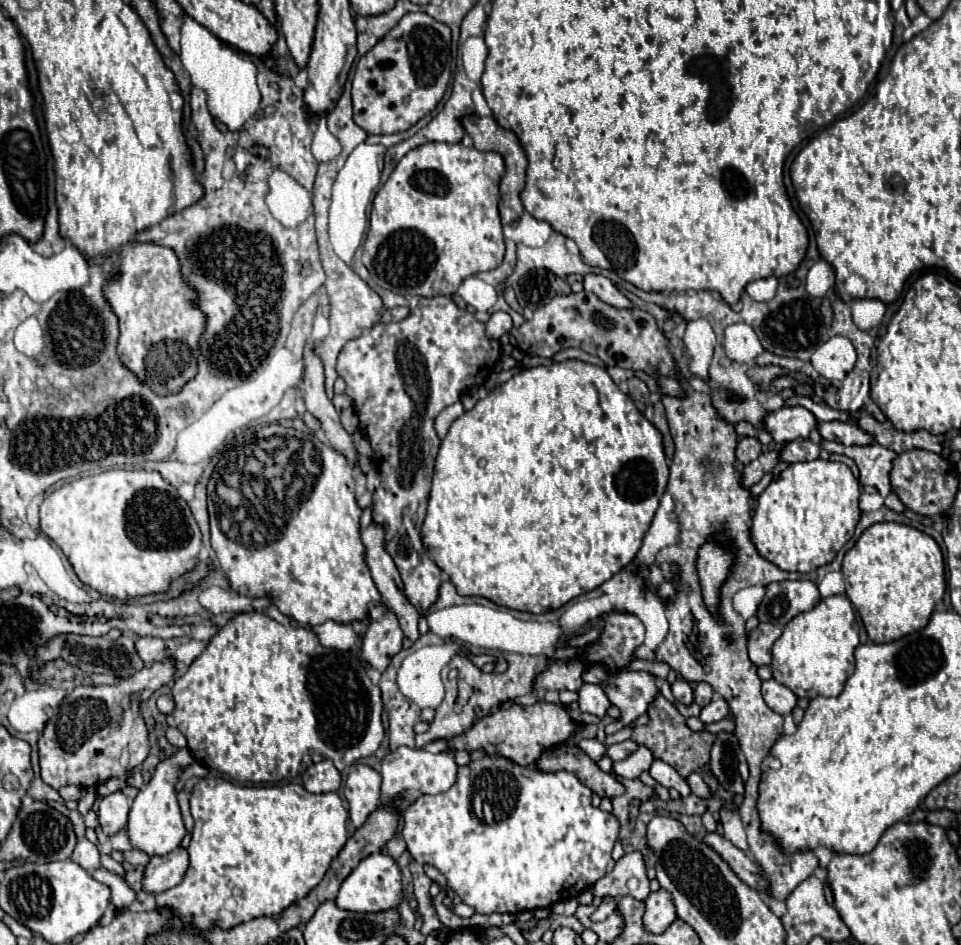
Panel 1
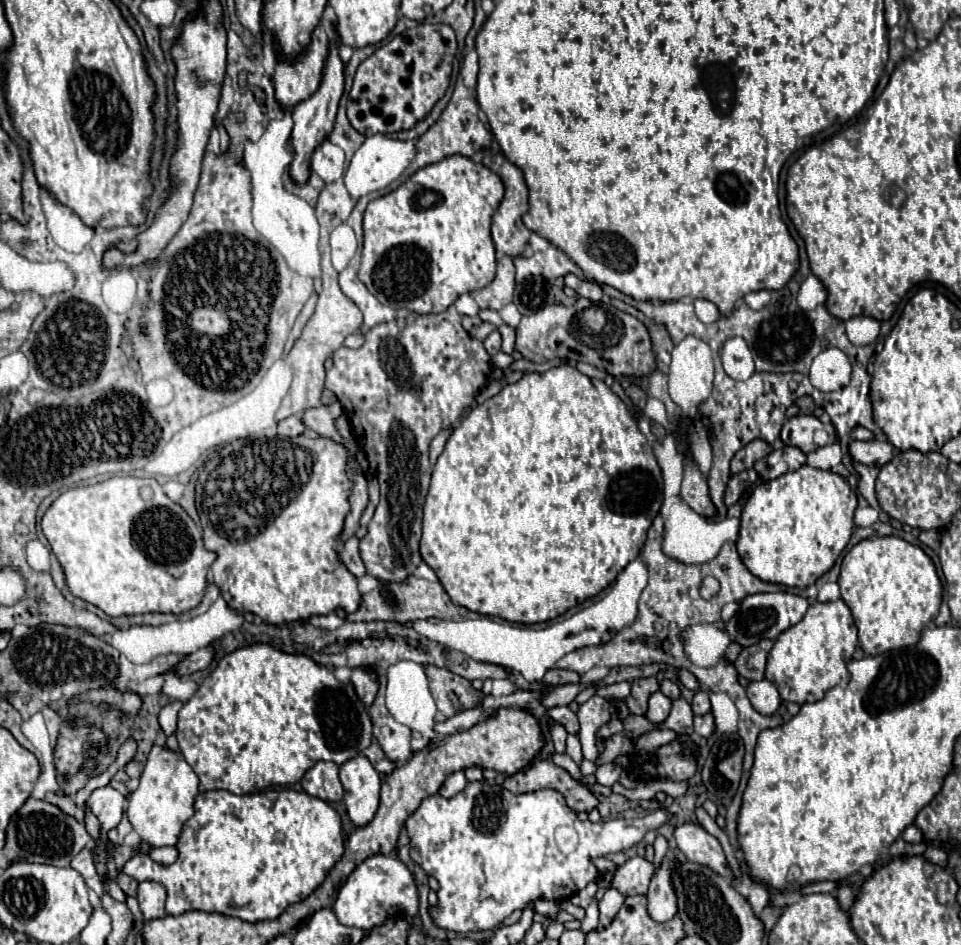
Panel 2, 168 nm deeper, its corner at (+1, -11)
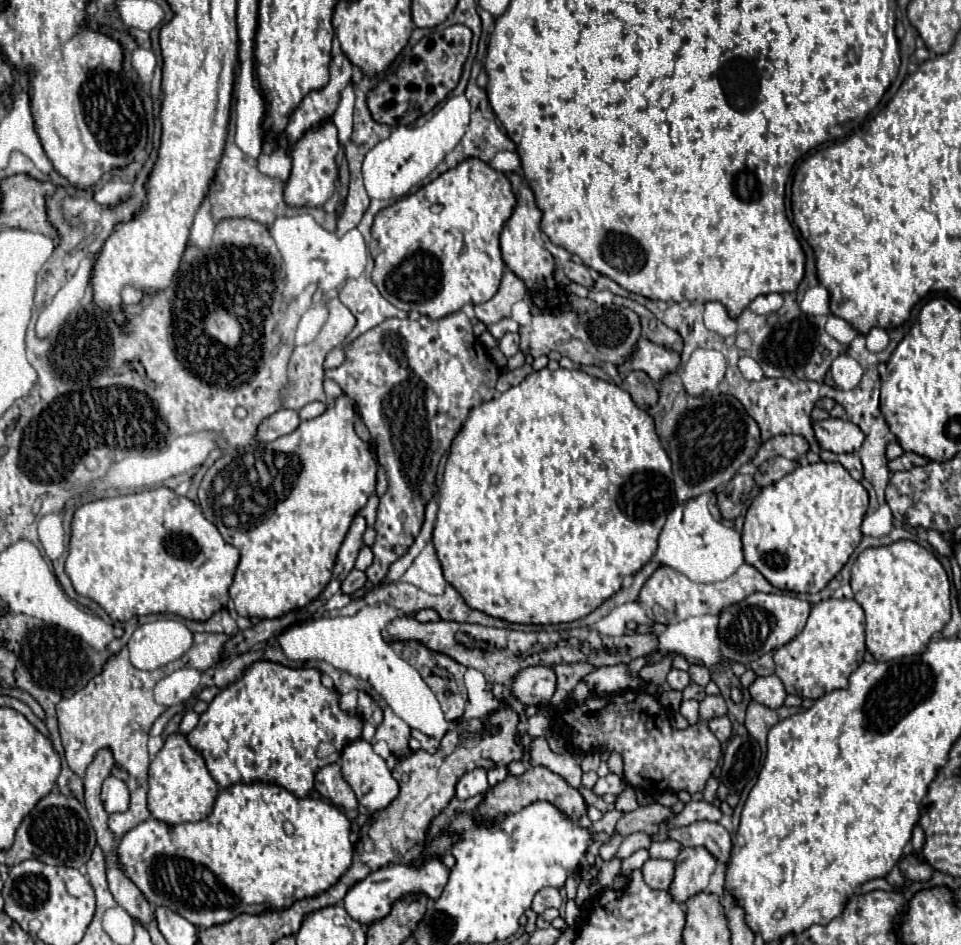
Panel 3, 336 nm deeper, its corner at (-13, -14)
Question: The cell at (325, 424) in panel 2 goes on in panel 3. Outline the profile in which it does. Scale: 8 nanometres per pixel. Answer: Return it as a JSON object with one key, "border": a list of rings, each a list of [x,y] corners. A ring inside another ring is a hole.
{"border":[[[312,402],[312,404],[306,404],[298,414],[302,420],[312,420],[314,416],[320,416],[322,412],[326,412],[326,404],[322,402]]]}

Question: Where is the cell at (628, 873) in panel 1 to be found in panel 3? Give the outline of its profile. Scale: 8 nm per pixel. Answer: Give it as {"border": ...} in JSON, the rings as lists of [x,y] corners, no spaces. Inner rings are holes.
{"border":[[[650,858],[642,866],[642,874],[644,874],[644,882],[650,888],[668,890],[670,882],[672,882],[672,876],[674,876],[674,862],[672,860],[654,860],[654,858]]]}

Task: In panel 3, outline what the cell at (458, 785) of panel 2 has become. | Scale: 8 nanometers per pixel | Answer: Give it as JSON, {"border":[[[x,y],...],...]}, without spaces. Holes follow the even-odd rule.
{"border":[[[476,768],[468,774],[464,774],[456,786],[456,798],[460,800],[468,800],[476,794],[482,794],[484,790],[488,790],[488,780],[486,780],[486,770]]]}

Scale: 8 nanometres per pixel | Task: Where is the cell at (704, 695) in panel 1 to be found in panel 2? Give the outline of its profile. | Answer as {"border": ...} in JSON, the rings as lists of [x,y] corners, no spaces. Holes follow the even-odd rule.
{"border":[[[696,691],[694,699],[692,699],[692,711],[694,715],[704,715],[704,713],[710,713],[710,699],[708,699],[708,693],[706,691]]]}

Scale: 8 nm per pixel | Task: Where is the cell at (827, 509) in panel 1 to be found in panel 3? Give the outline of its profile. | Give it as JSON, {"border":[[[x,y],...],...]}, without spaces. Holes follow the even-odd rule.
{"border":[[[802,462],[792,474],[786,474],[778,482],[760,490],[760,494],[750,504],[744,528],[744,560],[752,564],[772,586],[790,592],[816,594],[842,570],[850,554],[862,540],[860,524],[868,510],[868,492],[856,482],[848,470],[838,462]]]}

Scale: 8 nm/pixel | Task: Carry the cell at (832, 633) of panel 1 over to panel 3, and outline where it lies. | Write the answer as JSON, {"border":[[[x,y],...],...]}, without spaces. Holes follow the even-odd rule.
{"border":[[[828,598],[812,608],[804,630],[774,652],[776,676],[786,686],[788,694],[818,700],[826,692],[848,686],[848,678],[864,662],[864,652],[864,610],[852,598]]]}

